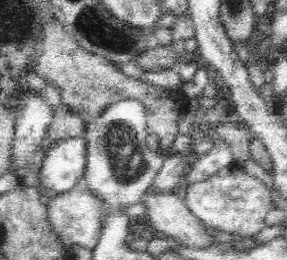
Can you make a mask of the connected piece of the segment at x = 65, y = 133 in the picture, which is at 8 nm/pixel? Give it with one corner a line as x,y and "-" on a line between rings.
60,104
58,108
54,108
54,120
44,138
44,148
50,148
64,138
84,136
84,128
86,128
86,122
82,120
82,116
72,108

